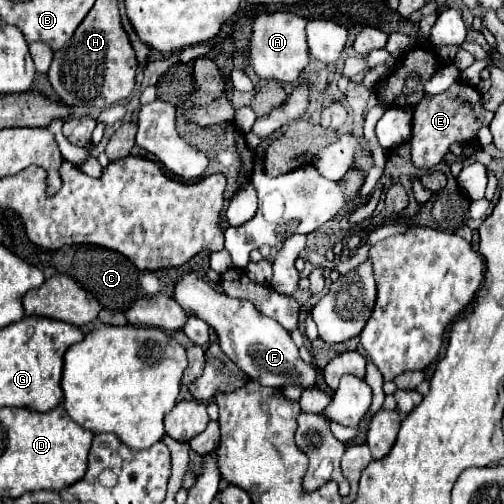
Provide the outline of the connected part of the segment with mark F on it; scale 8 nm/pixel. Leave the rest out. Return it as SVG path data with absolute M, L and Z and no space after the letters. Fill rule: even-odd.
M194 272L178 280L174 298L190 316L202 318L216 330L224 354L232 358L232 362L236 362L252 380L258 380L262 386L270 388L286 388L292 384L308 390L316 386L318 372L314 366L306 364L300 358L290 334L272 318L264 318L250 302L216 292L206 280L198 278Z

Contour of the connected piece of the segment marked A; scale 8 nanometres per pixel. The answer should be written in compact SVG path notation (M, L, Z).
M262 12L256 16L250 36L248 60L252 70L260 78L282 80L284 84L294 84L304 66L308 64L308 46L306 46L306 20L292 12Z

